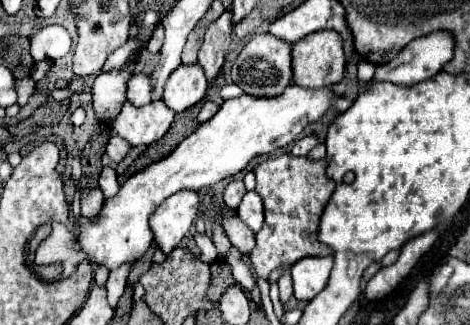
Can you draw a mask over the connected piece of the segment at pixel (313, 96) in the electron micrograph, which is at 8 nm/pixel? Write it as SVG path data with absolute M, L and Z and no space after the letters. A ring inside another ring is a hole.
M289 85L285 93L271 99L257 99L251 95L227 99L215 113L215 117L201 123L195 133L183 139L167 157L131 175L121 185L119 193L103 203L95 221L83 215L75 219L75 223L79 225L77 243L81 253L95 267L105 267L109 273L125 263L141 259L153 243L149 217L167 197L171 197L179 189L205 189L209 185L215 185L221 179L243 171L255 155L265 155L287 147L331 105L339 111L349 109L349 101L335 99L331 89L301 89L297 85Z

